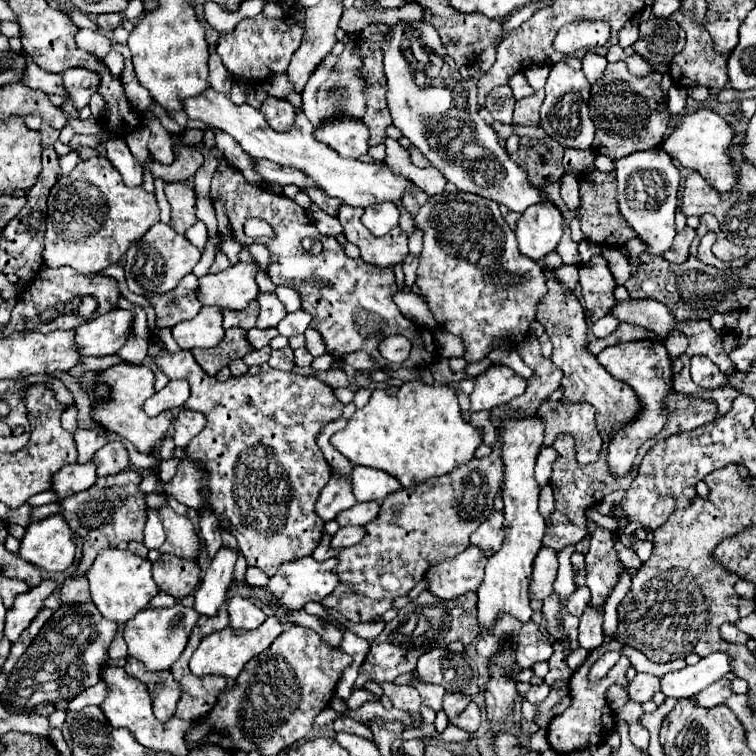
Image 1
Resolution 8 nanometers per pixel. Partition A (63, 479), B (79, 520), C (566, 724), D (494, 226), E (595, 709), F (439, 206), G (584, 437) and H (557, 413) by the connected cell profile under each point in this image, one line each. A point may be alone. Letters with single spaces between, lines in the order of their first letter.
A
B
C E
D F
G H

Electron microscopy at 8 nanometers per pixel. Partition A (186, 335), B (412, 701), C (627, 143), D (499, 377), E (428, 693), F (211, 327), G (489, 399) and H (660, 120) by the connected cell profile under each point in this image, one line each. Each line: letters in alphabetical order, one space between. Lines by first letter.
A F
B
C H
D G
E

